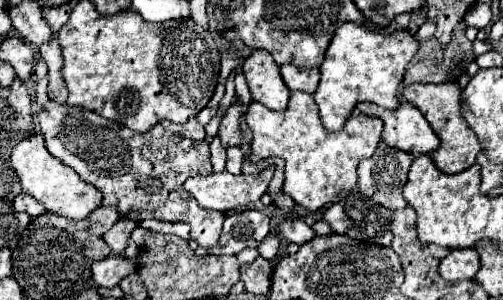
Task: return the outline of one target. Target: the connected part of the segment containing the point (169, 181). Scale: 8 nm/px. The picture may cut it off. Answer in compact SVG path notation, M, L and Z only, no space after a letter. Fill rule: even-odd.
M48 102L40 110L38 120L48 152L66 166L74 168L84 182L96 186L104 194L104 206L118 206L122 218L130 218L134 222L148 218L186 222L192 228L190 236L200 246L214 246L218 242L224 214L202 210L196 198L184 190L184 182L188 178L212 174L210 144L206 140L194 142L182 138L160 124L150 132L140 134L90 110L58 102Z

